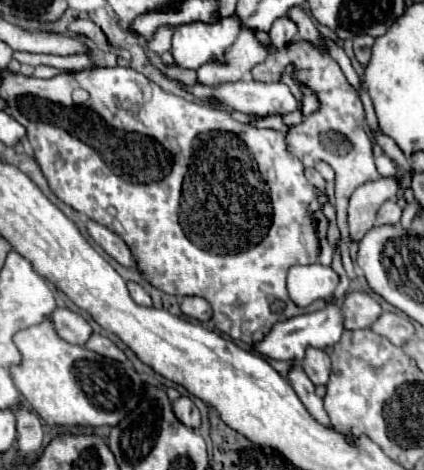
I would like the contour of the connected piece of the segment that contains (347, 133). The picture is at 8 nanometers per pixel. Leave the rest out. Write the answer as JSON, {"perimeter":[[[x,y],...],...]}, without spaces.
{"perimeter":[[[292,41],[284,51],[270,53],[268,59],[252,69],[252,77],[256,81],[278,81],[282,75],[282,69],[294,63],[296,65],[296,79],[312,87],[320,99],[320,111],[304,119],[300,125],[290,127],[290,133],[286,137],[288,149],[308,167],[308,155],[314,161],[326,161],[334,173],[336,173],[336,189],[334,189],[334,205],[336,205],[337,225],[340,230],[340,251],[343,267],[350,279],[355,277],[354,263],[350,257],[350,243],[347,209],[350,195],[356,187],[378,181],[380,173],[374,167],[372,157],[372,141],[370,135],[364,129],[364,107],[356,93],[356,89],[344,79],[344,73],[340,71],[338,63],[328,53],[318,53],[312,45],[306,45],[306,41]]]}

